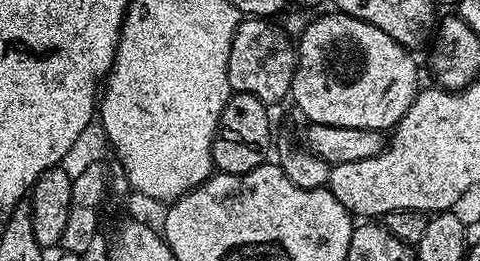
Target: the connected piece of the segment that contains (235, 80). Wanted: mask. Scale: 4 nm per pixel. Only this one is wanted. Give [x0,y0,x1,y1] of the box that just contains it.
[228,18,298,105]

